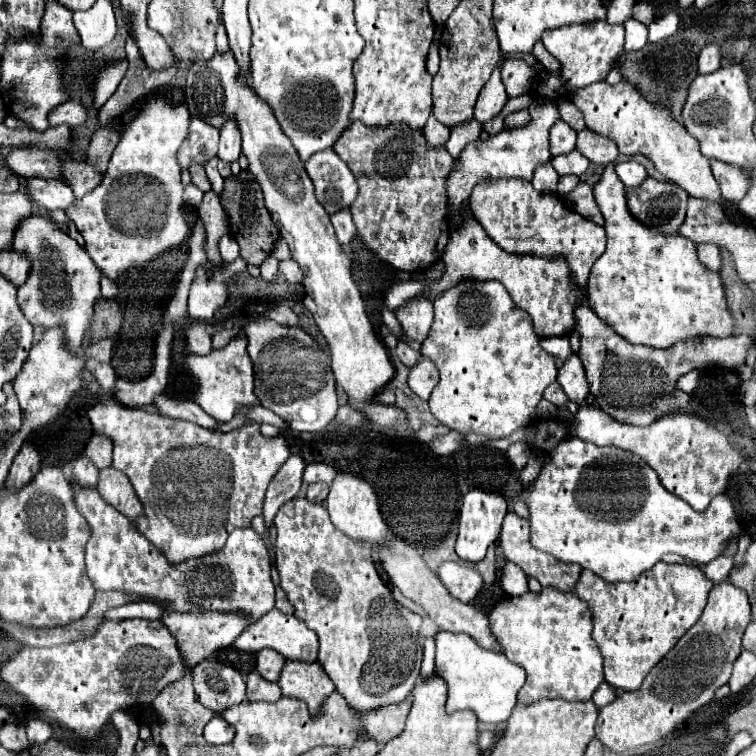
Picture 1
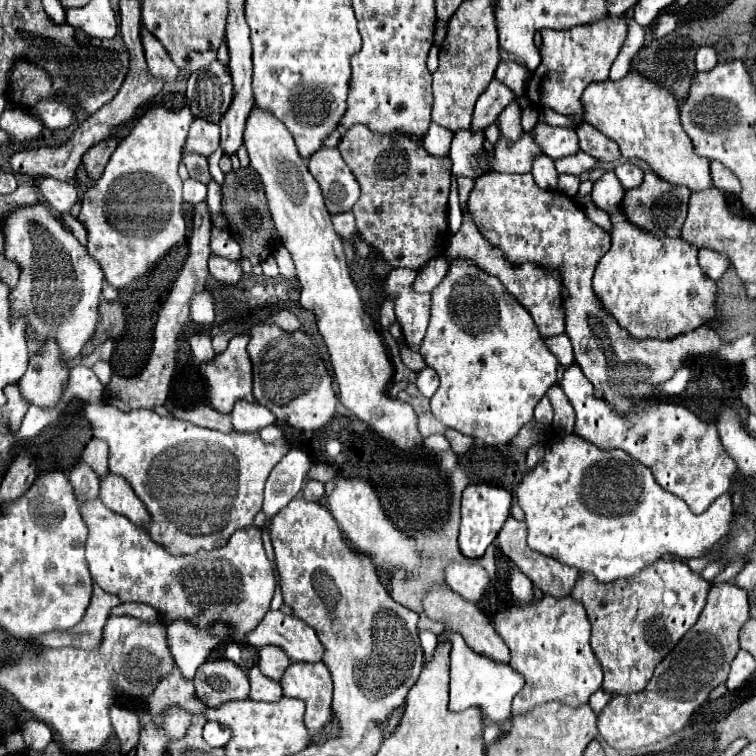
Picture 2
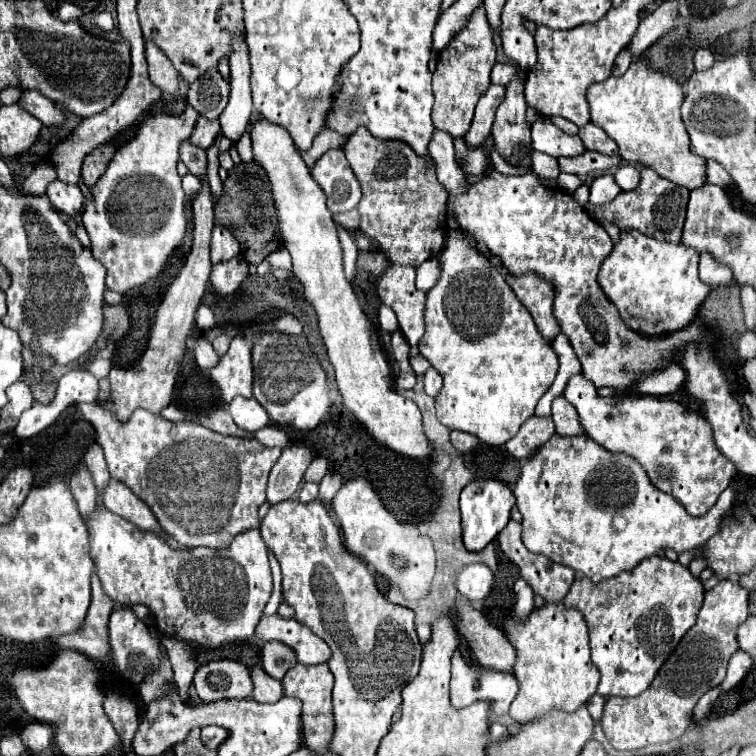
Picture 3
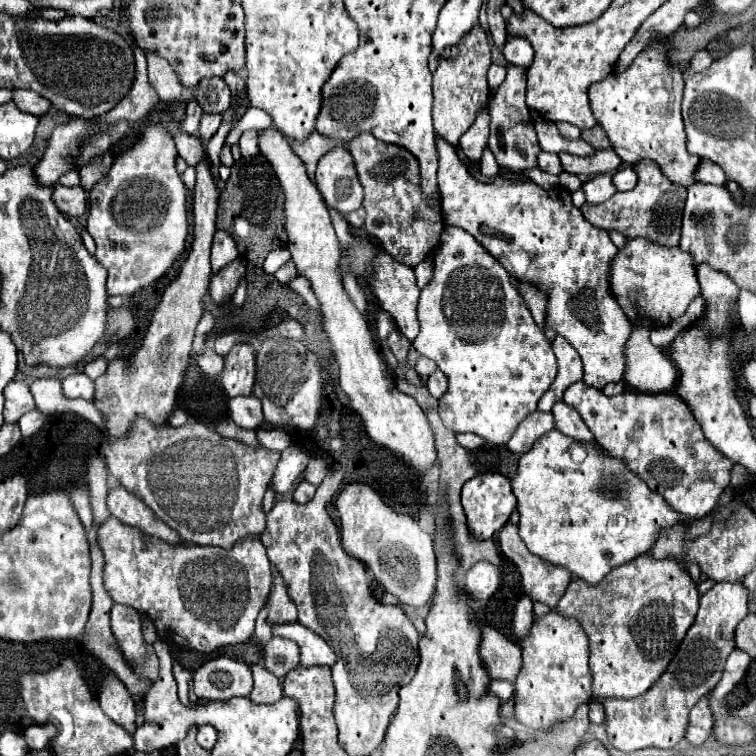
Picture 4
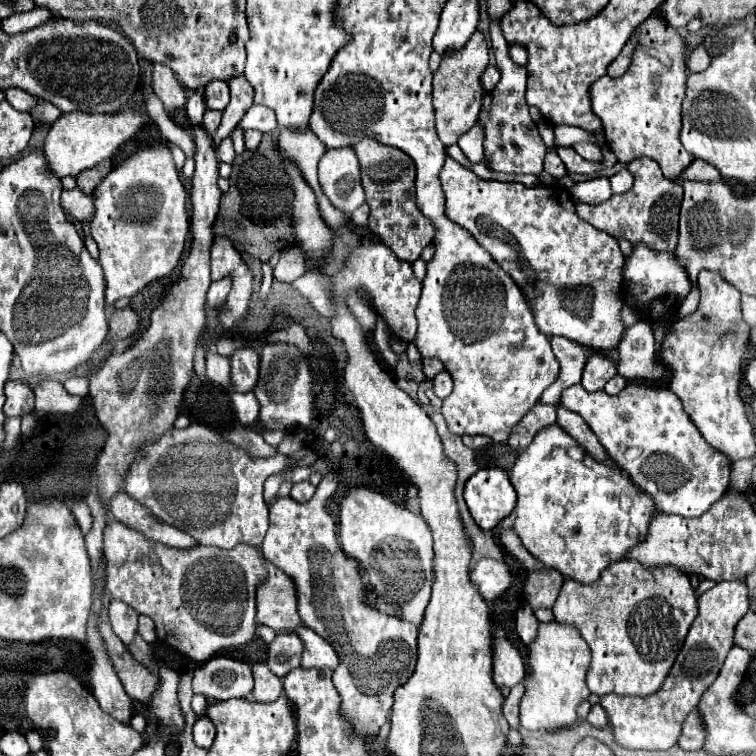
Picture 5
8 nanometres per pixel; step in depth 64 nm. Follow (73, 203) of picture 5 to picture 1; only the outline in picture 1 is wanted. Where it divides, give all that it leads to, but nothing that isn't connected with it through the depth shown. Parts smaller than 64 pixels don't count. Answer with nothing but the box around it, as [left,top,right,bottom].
[26,178,74,210]

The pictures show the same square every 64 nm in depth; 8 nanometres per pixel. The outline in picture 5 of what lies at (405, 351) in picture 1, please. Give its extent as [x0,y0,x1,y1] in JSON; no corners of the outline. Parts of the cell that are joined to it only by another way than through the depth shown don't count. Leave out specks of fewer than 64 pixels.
[422,358,446,380]

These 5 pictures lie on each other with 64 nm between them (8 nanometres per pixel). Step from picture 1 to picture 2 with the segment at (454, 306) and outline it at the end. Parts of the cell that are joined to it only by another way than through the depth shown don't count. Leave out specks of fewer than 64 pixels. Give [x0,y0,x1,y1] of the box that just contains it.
[420,260,558,446]

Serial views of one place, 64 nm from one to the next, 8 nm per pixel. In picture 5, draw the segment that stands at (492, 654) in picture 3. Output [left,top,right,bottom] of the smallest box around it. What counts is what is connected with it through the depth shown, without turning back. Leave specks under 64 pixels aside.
[494,638,526,688]

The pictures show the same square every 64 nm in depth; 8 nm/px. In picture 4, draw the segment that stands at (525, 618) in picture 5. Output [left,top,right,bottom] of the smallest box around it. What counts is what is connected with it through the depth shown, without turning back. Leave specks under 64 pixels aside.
[514,596,534,638]

